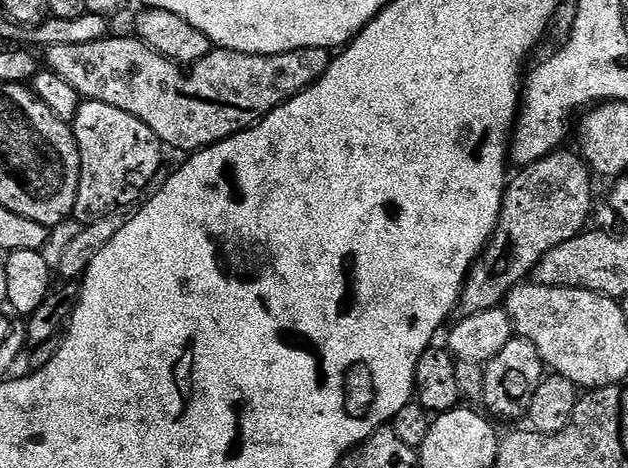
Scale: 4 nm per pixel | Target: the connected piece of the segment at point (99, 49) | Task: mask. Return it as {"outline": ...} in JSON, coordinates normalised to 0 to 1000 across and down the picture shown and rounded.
{"outline":[[[175,77],[145,94],[88,94],[76,100],[70,115],[70,139],[84,150],[88,162],[100,162],[100,171],[107,171],[107,179],[113,179],[131,212],[177,222],[183,231],[196,231],[196,239],[209,239],[209,248],[228,256],[264,314],[277,312],[293,325],[325,321],[408,269],[438,231],[508,173],[524,150],[527,130],[525,109],[514,103],[482,103],[449,115],[395,115],[341,103],[334,115],[323,120],[323,128],[290,145],[228,94],[217,77]]]}

